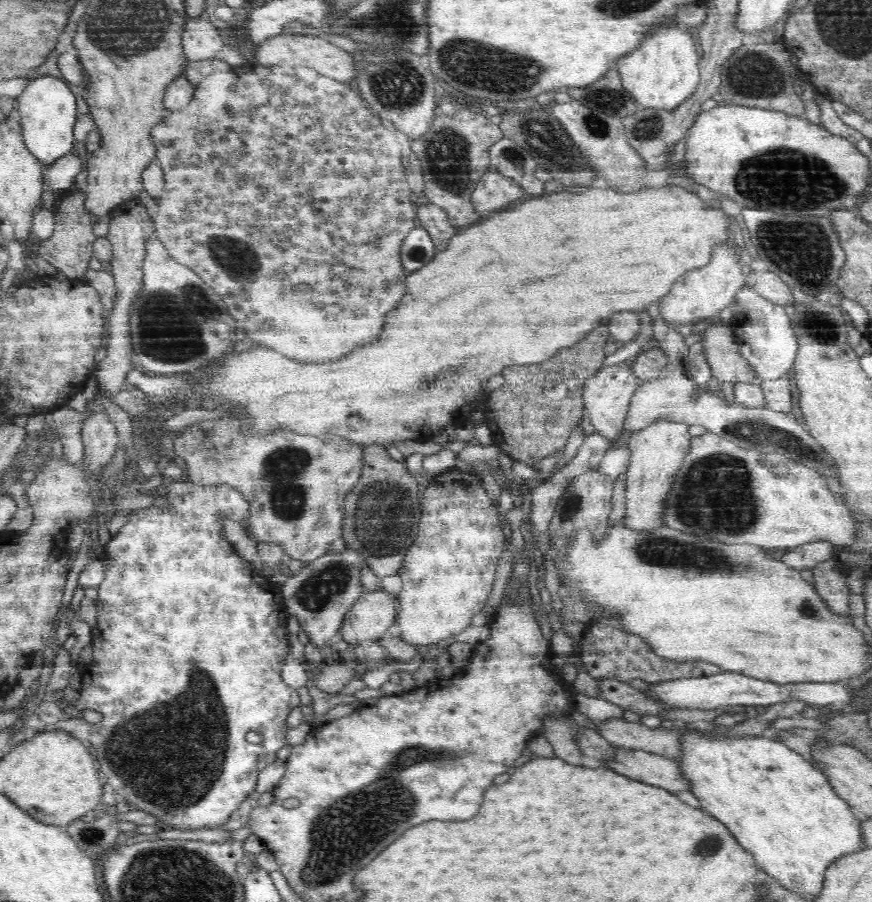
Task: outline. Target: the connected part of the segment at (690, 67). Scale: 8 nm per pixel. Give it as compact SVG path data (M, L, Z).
M662 26L642 41L633 53L624 54L614 62L624 89L634 102L654 110L674 110L694 94L701 74L696 53L696 40L686 26Z

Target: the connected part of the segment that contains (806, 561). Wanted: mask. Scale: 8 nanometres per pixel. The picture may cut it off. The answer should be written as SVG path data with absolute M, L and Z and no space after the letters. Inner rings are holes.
M828 541L810 542L791 548L782 556L782 562L799 571L812 569L818 562L834 558L836 548Z

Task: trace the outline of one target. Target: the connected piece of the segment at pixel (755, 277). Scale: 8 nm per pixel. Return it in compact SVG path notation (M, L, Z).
M752 271L746 278L745 284L753 291L778 305L792 305L797 302L790 292L790 288L773 272Z

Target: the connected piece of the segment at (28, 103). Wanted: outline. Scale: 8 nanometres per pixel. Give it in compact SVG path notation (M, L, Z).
M48 75L31 77L16 102L25 145L46 168L68 152L74 152L76 142L72 132L80 113L77 98L65 81Z

